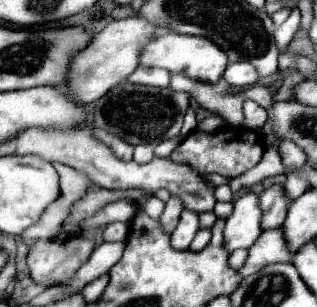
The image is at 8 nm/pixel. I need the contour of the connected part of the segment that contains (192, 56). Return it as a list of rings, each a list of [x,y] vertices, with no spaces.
[[[169,32],[169,34],[163,34],[161,38],[151,40],[145,46],[141,56],[141,66],[157,66],[169,72],[187,72],[189,78],[217,84],[227,68],[227,54],[223,54],[223,50],[219,50],[219,46],[215,46],[215,42],[211,42],[209,38]]]

